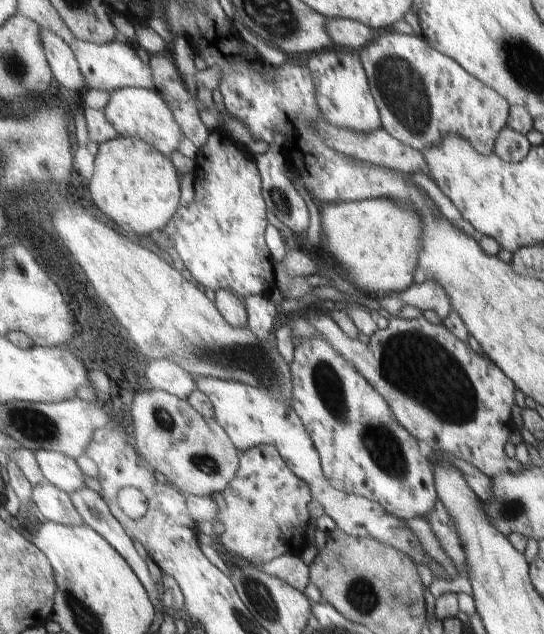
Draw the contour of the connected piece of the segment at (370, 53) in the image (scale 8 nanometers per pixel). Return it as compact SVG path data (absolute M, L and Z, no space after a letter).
M384 30L380 38L360 50L364 68L368 72L372 95L379 107L383 128L411 148L424 151L440 146L440 140L448 136L466 138L482 154L495 152L495 145L503 129L509 125L511 105L494 88L486 86L469 74L454 58L449 58L416 35L397 34Z

